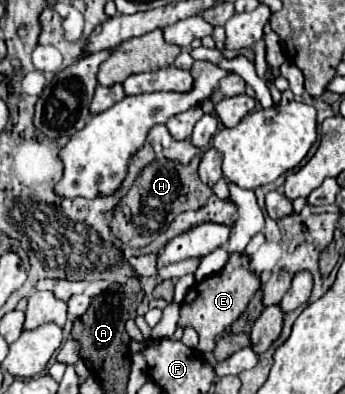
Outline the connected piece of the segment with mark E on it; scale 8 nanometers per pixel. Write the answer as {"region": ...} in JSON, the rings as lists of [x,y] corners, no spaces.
{"region":[[[232,253],[226,267],[220,273],[202,279],[184,295],[184,301],[180,303],[178,325],[194,327],[194,331],[200,337],[200,343],[198,343],[200,353],[214,351],[218,335],[246,311],[252,295],[258,289],[260,289],[260,275],[250,269],[250,257],[246,257],[242,253]]]}

